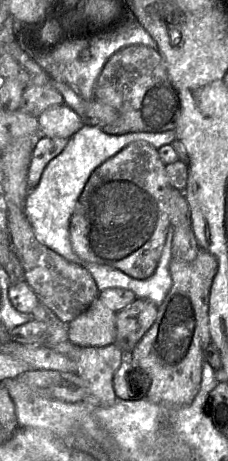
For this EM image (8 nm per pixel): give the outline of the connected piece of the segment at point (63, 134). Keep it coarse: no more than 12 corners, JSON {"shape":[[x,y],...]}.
{"shape":[[64,104],[37,119],[39,134],[70,138],[85,125]]}

